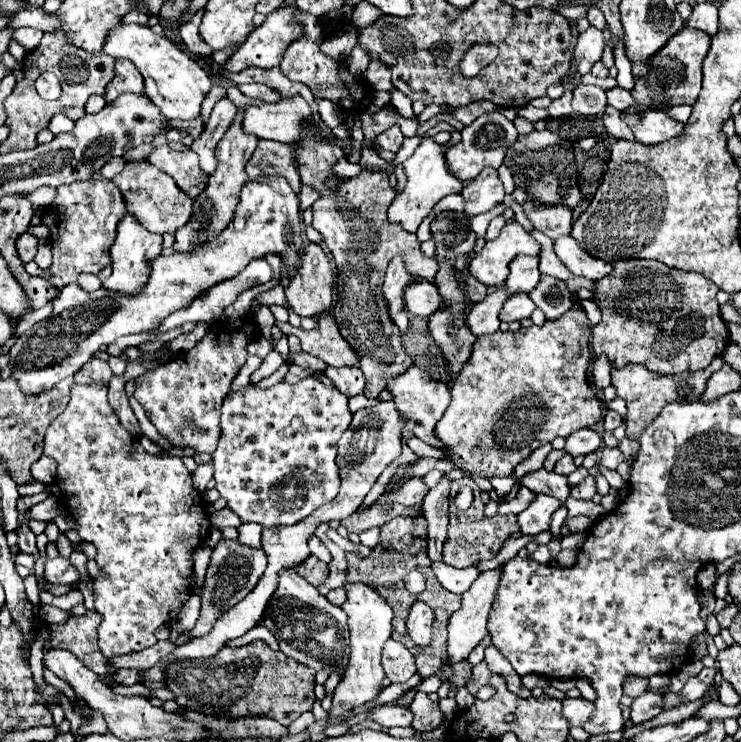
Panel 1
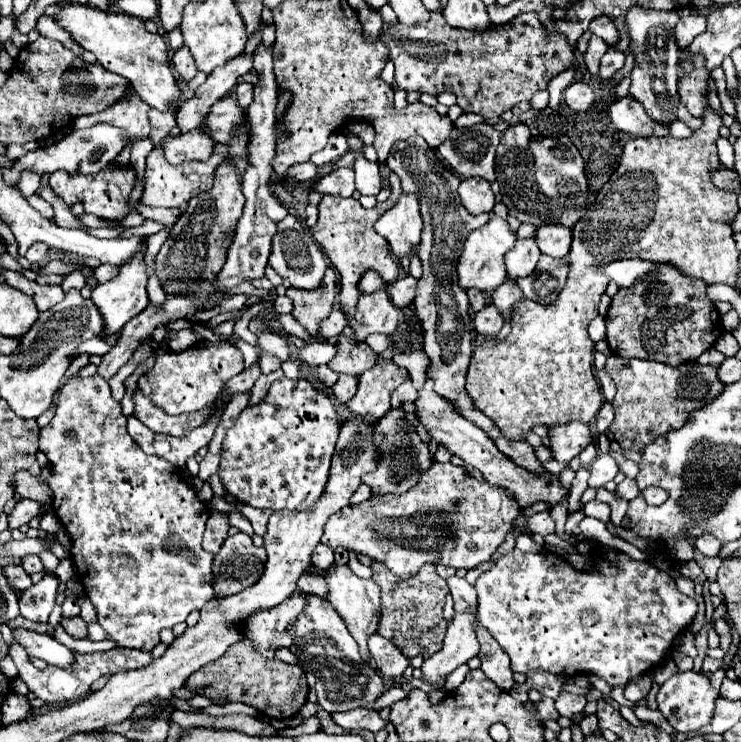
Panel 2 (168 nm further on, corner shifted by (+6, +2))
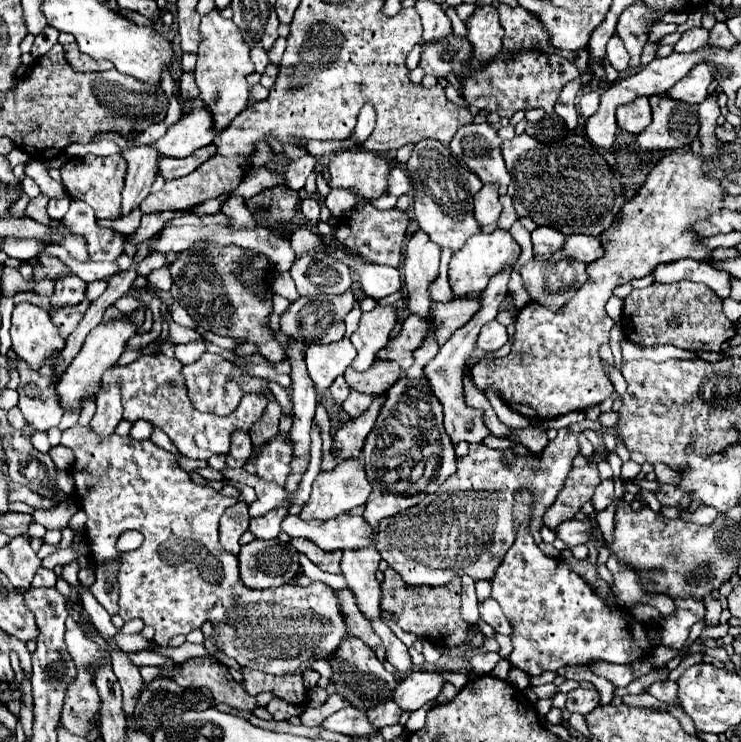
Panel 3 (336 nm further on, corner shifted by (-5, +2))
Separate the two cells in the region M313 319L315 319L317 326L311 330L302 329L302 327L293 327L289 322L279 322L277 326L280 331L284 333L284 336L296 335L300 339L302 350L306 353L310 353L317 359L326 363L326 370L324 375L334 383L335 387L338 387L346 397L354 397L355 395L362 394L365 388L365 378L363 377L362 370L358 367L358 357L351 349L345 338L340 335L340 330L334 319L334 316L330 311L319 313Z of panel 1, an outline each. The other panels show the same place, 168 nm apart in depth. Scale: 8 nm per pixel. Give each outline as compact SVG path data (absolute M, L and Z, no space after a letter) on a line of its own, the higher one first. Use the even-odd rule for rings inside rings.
M331 312L319 313L313 319L317 326L311 330L293 327L289 322L279 322L277 326L284 336L296 335L300 339L301 349L324 361L326 366L358 366L358 357L345 338L340 335Z
M327 366L323 373L346 397L351 398L364 391L365 378L358 366Z

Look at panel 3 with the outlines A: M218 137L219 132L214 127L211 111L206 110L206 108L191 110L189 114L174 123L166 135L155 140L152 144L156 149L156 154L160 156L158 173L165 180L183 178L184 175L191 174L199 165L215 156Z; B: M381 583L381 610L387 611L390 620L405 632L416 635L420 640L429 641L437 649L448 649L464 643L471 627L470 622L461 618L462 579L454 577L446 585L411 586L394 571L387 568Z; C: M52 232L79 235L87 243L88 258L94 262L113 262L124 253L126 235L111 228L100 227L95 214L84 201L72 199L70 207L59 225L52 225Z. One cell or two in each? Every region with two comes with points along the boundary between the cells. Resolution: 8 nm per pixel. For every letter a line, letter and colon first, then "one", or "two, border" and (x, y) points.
A: two, border (215, 143), (209, 143), (182, 157), (160, 158)
B: one
C: one

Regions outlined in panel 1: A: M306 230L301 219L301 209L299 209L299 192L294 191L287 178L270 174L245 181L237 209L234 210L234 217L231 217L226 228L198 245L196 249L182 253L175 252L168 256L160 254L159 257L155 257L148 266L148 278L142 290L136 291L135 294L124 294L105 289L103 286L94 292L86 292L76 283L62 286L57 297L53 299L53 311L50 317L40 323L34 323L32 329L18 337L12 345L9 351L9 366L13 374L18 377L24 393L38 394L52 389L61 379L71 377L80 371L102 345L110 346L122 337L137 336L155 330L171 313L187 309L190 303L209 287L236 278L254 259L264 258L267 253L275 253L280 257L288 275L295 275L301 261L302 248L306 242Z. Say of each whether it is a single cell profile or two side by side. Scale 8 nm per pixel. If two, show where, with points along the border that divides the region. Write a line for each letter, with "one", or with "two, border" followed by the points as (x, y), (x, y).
A: one

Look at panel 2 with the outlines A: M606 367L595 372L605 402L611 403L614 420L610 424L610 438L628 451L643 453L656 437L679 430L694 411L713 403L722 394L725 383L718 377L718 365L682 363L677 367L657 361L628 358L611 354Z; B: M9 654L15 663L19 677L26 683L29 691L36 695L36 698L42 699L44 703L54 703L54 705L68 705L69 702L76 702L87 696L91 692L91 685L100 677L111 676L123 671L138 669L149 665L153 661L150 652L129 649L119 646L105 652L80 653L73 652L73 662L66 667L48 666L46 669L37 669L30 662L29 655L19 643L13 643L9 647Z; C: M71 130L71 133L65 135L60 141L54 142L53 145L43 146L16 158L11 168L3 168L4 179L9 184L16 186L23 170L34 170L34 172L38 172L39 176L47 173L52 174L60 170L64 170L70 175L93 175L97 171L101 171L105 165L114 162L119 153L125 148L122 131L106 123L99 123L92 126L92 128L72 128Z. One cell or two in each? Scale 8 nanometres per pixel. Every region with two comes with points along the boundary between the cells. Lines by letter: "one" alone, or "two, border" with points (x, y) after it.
A: two, border (605, 367), (615, 387), (612, 403)
B: one
C: one

